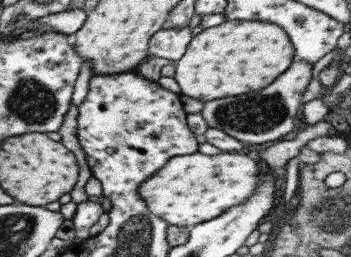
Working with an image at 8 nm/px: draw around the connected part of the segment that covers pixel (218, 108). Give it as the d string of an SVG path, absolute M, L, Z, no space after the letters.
M291 62L285 72L279 74L269 85L237 96L228 96L203 103L199 114L205 120L207 128L221 130L223 134L239 140L250 150L253 144L262 144L281 140L287 132L295 127L295 117L299 115L303 91L311 79L313 64Z

